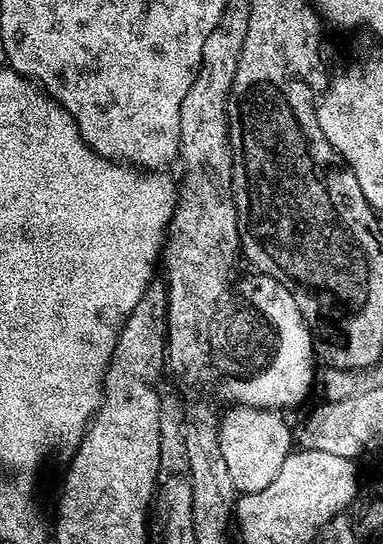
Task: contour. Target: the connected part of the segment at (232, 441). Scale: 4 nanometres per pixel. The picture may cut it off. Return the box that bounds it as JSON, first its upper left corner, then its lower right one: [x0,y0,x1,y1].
[217,405,293,493]

